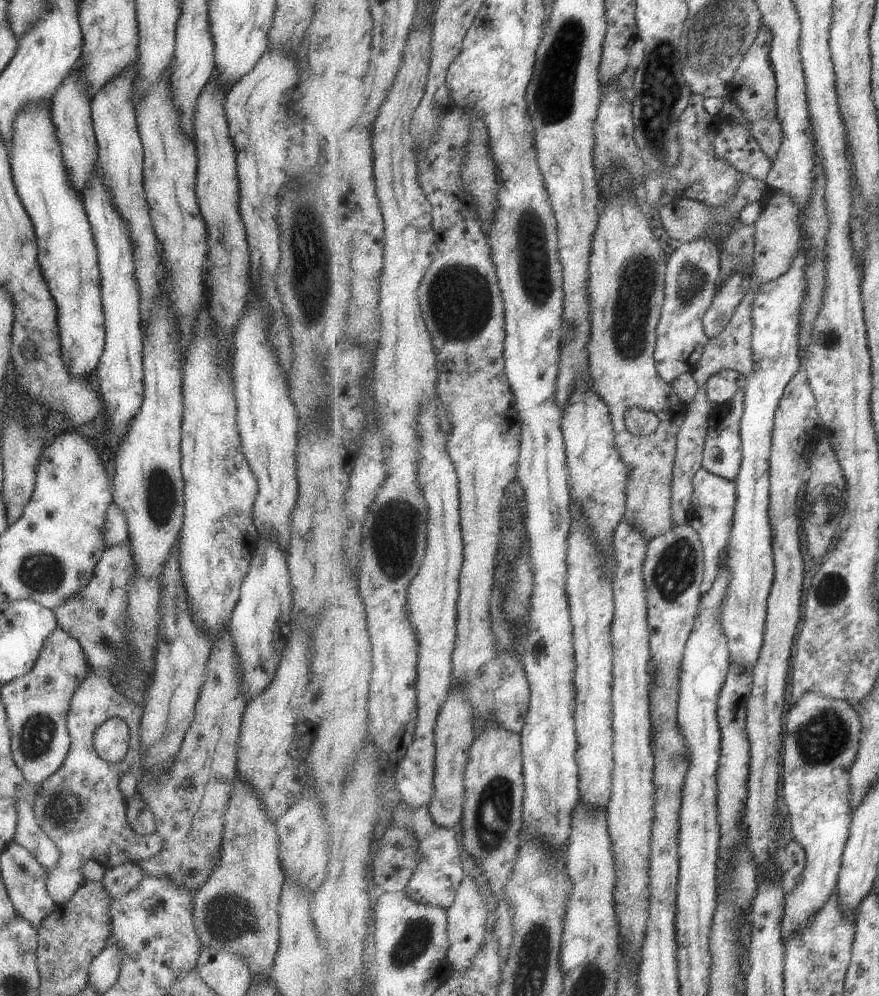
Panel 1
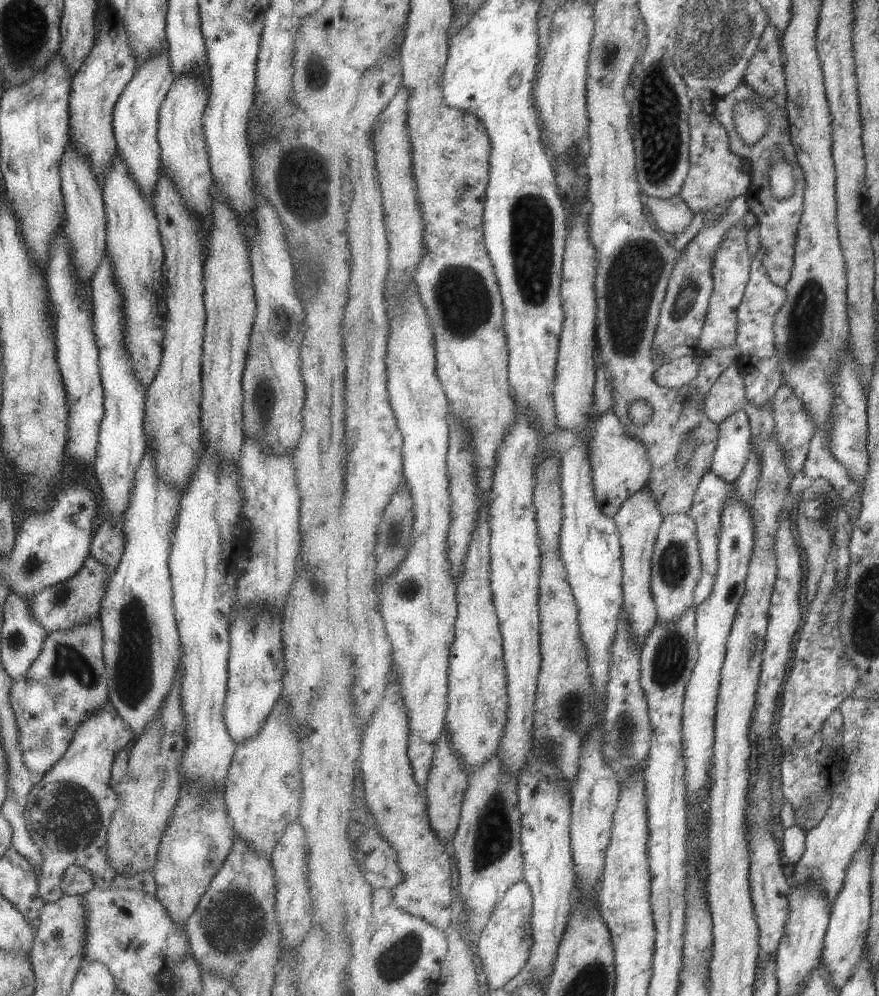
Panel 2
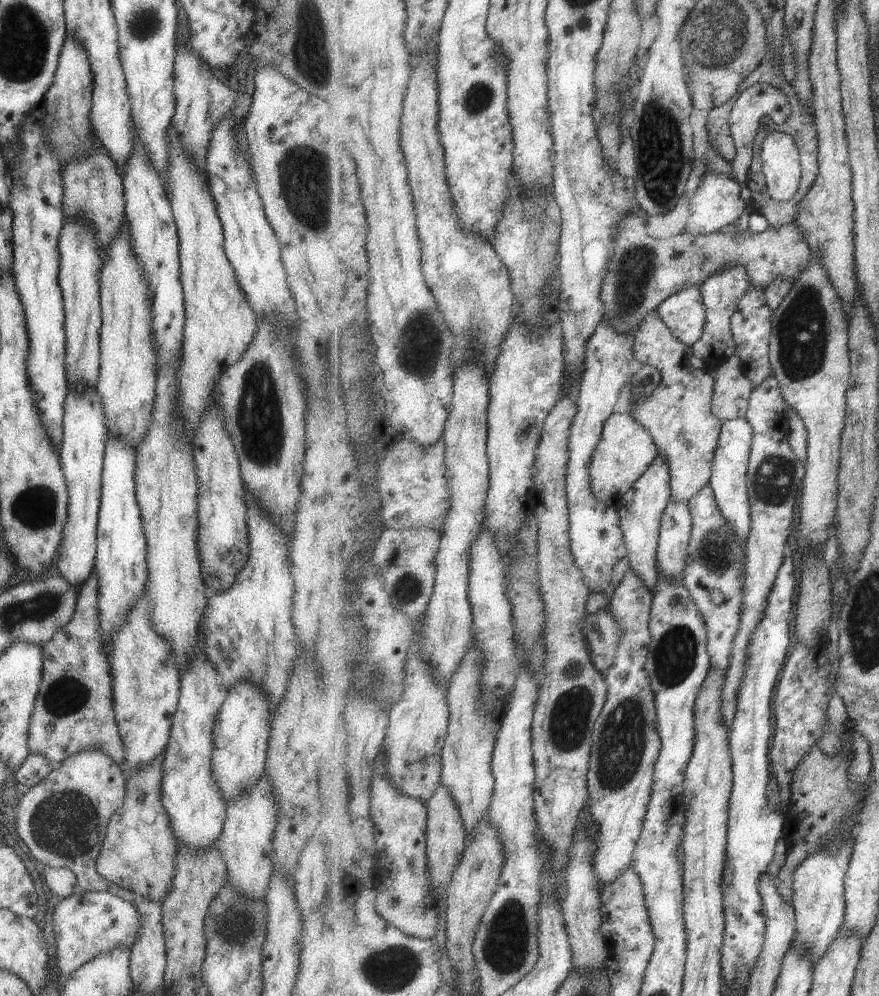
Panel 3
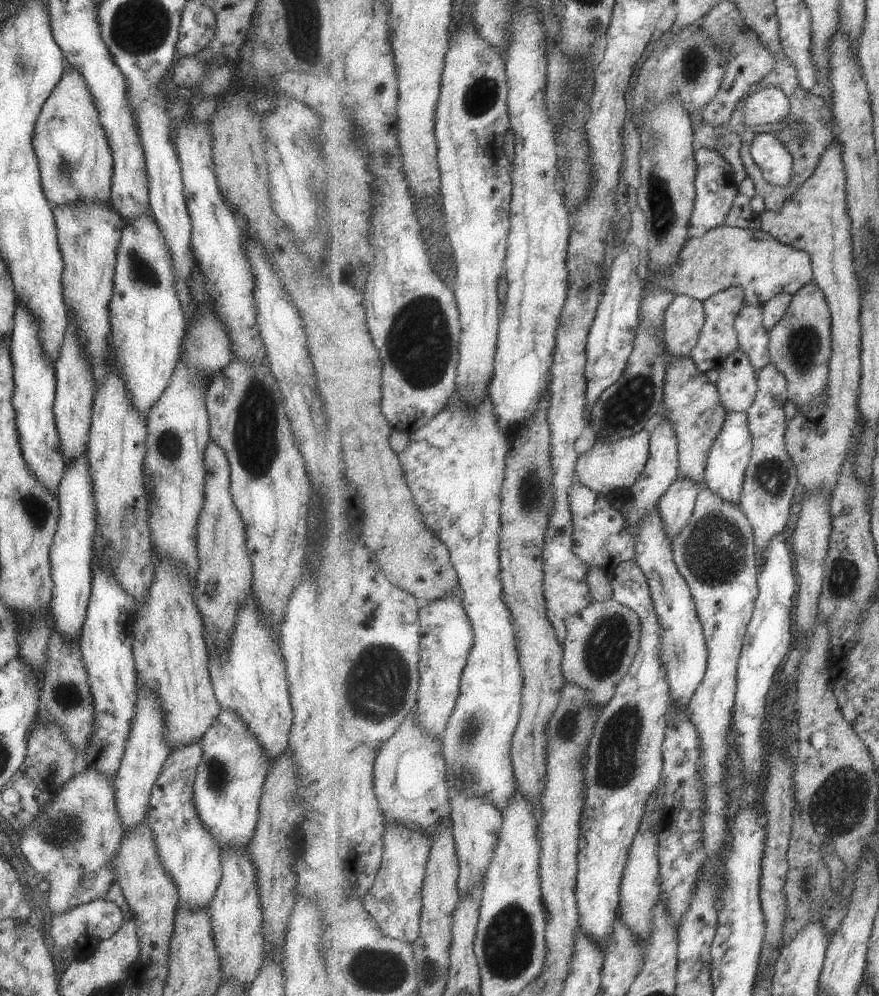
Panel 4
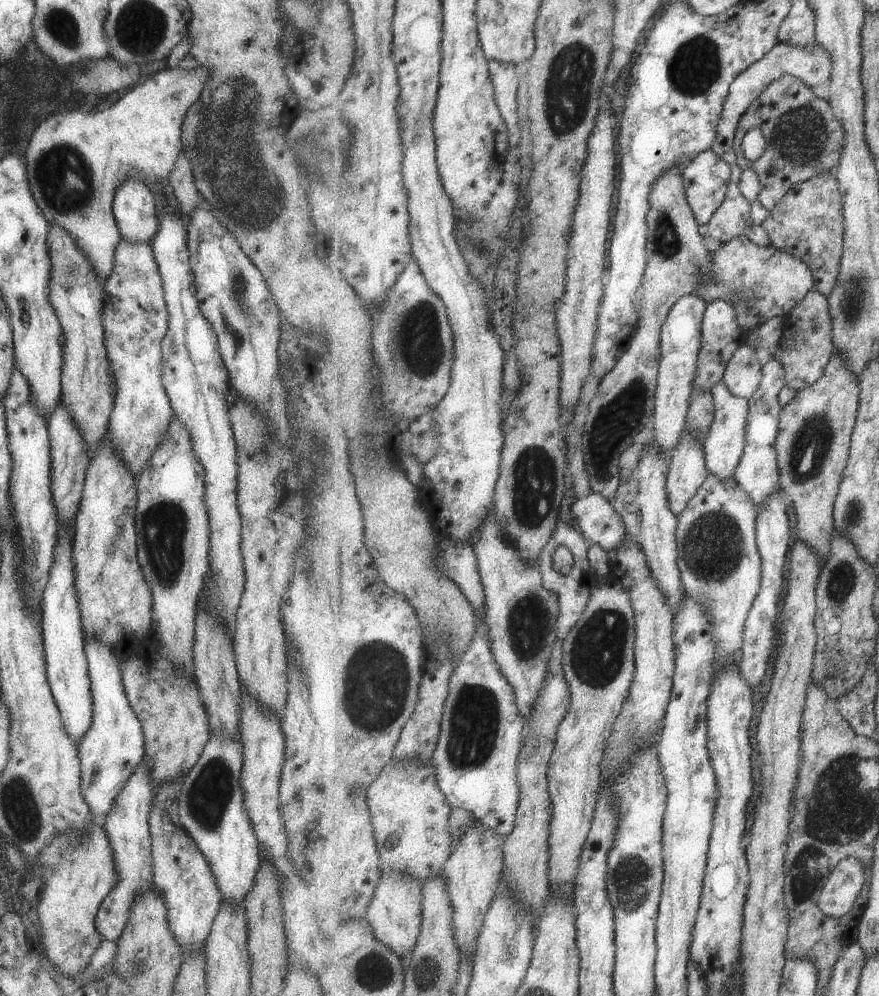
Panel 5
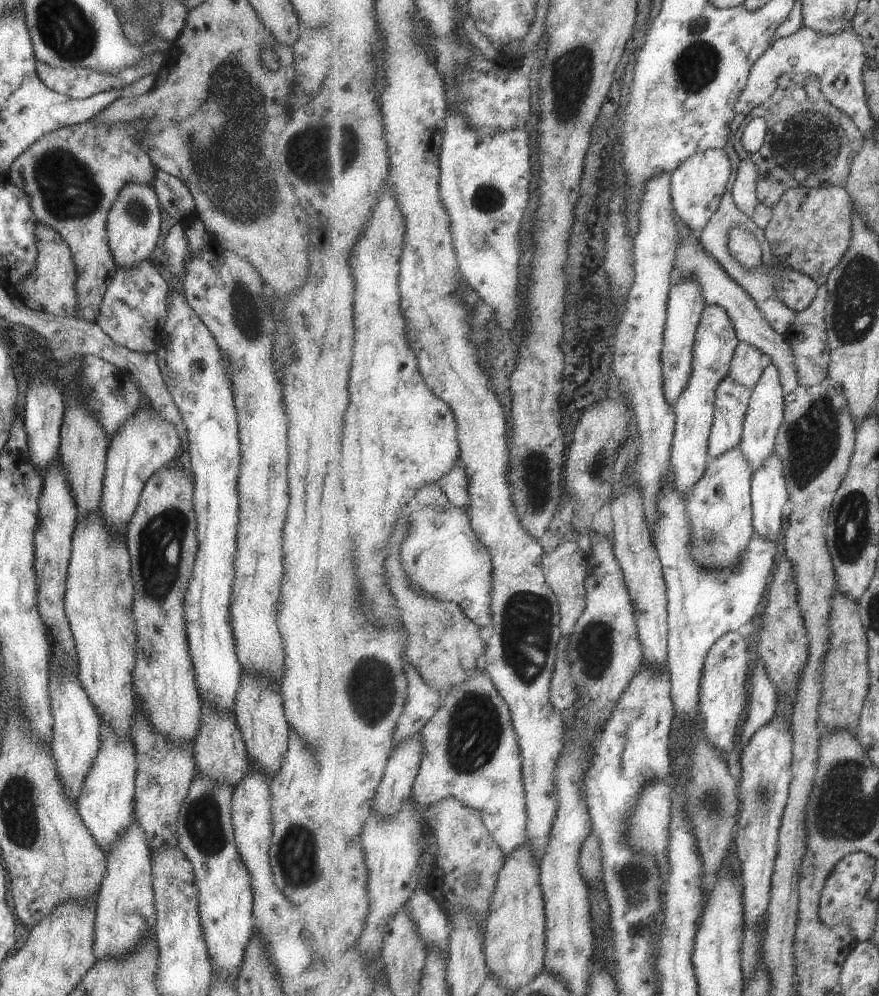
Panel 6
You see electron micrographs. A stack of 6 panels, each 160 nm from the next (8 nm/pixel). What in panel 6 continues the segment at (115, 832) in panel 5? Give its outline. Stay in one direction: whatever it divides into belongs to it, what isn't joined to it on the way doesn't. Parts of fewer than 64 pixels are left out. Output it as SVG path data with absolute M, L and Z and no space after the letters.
M134 817L104 855L105 875L97 888L93 928L93 956L97 959L112 958L127 952L137 940L141 940L141 936L151 928L155 929L156 922L150 870L151 846Z

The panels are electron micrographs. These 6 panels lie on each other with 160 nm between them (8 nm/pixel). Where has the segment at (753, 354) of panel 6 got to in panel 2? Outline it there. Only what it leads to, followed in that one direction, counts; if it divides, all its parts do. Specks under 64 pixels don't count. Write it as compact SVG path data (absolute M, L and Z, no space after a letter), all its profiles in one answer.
M737 364L730 366L715 382L705 398L704 411L720 425L749 402L746 380Z

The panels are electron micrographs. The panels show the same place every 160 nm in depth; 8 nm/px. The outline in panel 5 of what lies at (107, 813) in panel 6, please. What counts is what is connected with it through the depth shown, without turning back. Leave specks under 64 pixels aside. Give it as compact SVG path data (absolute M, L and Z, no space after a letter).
M85 637L84 653L90 680L92 717L91 724L76 744L80 762L79 786L90 813L102 820L137 763L144 758L144 738L141 723L125 696L120 665L113 651L108 645Z

